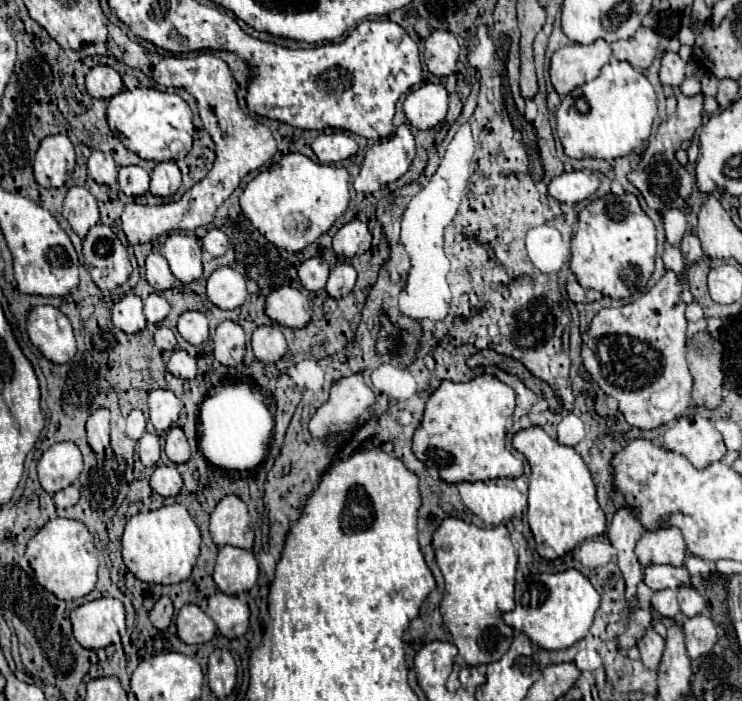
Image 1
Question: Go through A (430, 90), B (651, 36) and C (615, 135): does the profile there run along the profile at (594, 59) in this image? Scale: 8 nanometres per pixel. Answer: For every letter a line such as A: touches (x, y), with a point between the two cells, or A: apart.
A: apart
B: touches (611, 50)
C: touches (589, 80)

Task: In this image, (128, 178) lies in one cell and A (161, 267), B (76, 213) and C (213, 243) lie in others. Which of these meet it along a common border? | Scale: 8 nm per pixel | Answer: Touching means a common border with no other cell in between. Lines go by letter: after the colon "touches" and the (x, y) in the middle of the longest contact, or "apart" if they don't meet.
A: apart
B: apart
C: apart

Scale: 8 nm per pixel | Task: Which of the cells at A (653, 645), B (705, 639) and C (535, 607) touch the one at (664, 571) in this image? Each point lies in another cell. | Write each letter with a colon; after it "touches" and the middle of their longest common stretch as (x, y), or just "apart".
A: apart
B: apart
C: apart

